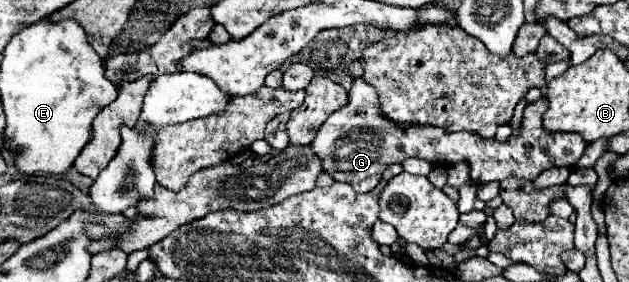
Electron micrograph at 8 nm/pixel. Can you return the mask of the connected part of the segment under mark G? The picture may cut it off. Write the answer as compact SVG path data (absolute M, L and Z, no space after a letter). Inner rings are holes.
M353 80L347 104L335 110L323 126L317 130L315 140L309 144L319 156L323 172L327 172L337 182L347 182L355 192L371 192L387 166L403 162L407 158L423 158L437 166L453 166L457 162L469 162L471 180L475 184L501 182L509 176L533 182L543 170L555 166L575 168L577 160L583 156L587 142L579 134L547 132L541 124L541 116L547 110L547 98L529 104L523 114L523 126L519 134L513 134L507 144L497 140L483 140L481 136L467 132L447 134L441 128L395 128L389 120L379 116L377 92L363 80ZM339 146L341 146L341 168L339 168Z

